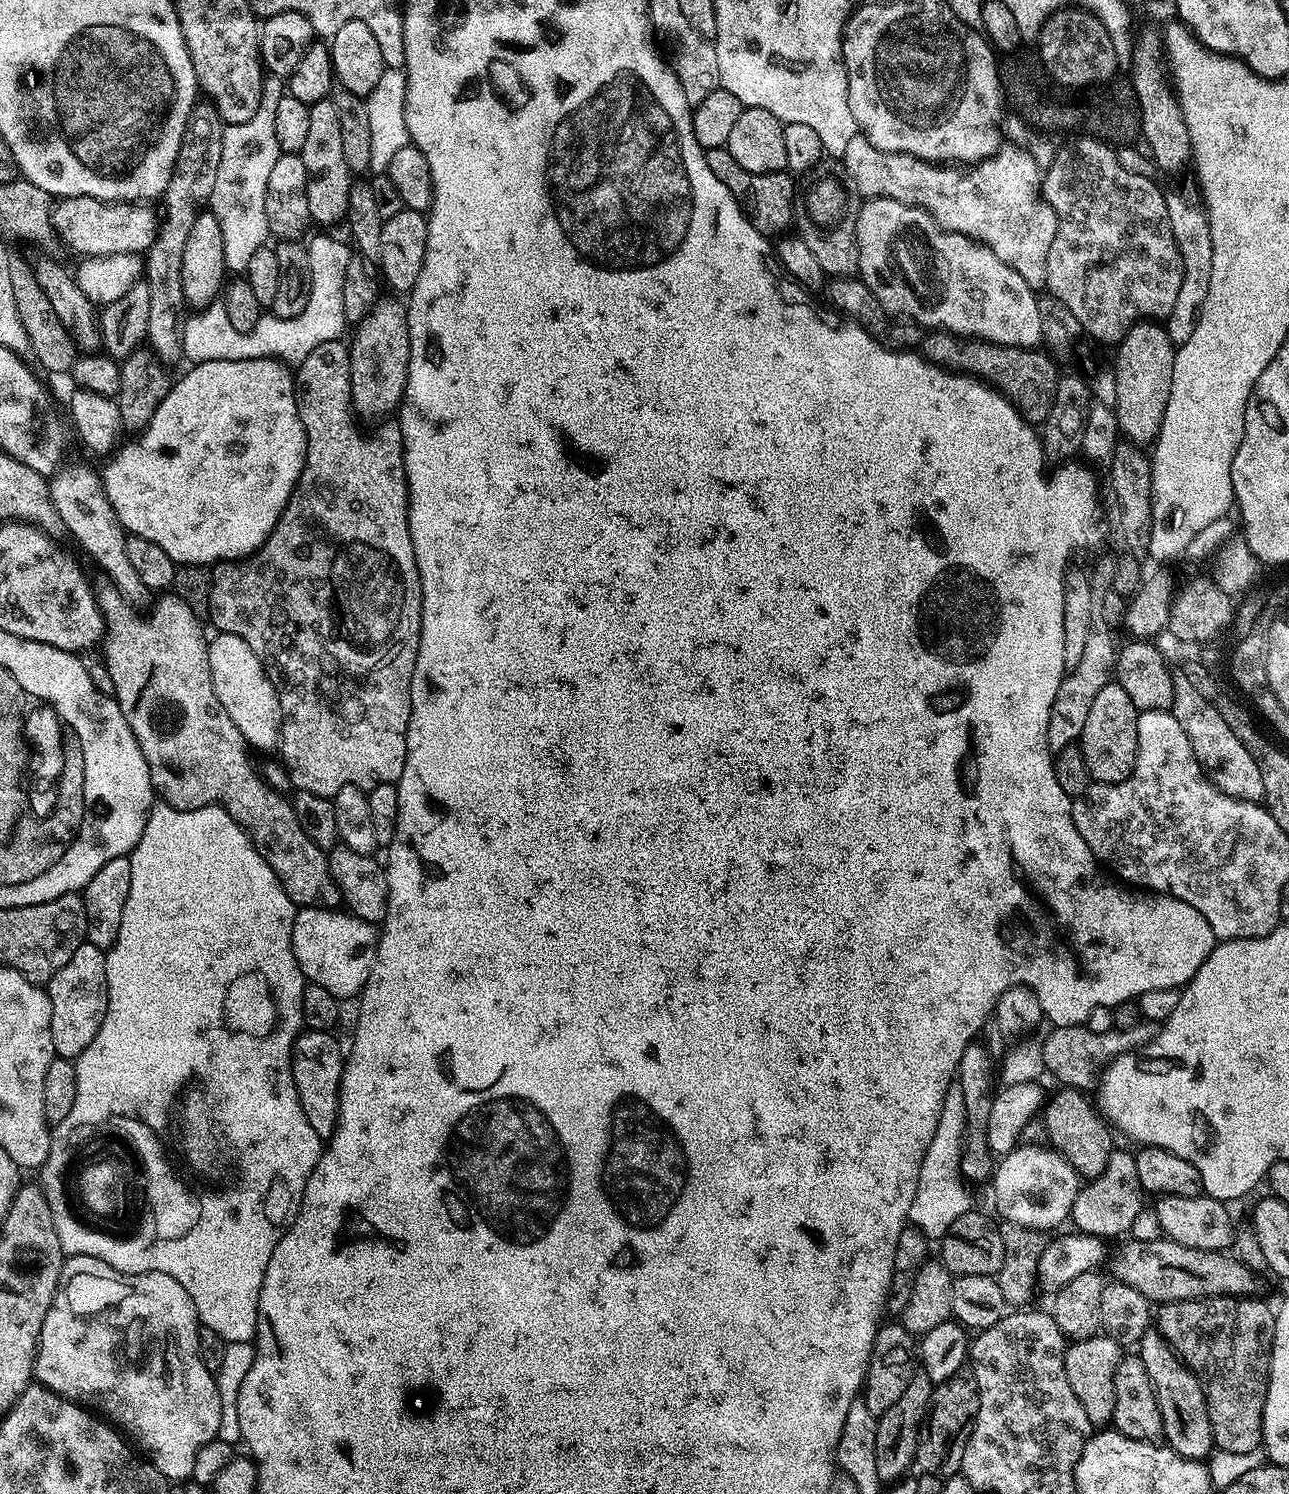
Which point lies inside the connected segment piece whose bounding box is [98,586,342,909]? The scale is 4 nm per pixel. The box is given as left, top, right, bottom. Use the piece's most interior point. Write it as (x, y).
(196, 758)

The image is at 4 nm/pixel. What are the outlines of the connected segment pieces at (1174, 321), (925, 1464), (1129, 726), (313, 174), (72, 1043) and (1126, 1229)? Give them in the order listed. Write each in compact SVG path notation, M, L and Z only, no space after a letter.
M1165 195L1168 207L1170 230L1174 234L1174 242L1178 254L1182 258L1182 286L1178 286L1178 294L1174 298L1174 310L1168 316L1166 327L1173 345L1185 344L1194 334L1194 326L1200 321L1200 311L1206 302L1206 294L1210 294L1210 270L1214 270L1214 242L1210 238L1208 214L1203 207L1195 208L1187 204L1180 196Z
M965 1366L946 1382L935 1385L932 1390L930 1411L926 1417L926 1431L916 1451L915 1467L925 1476L947 1478L960 1472L962 1454L966 1450L966 1442L972 1433L972 1425L976 1422L980 1391L971 1367Z
M1110 682L1102 686L1102 690L1098 690L1078 741L1082 758L1086 758L1086 770L1095 783L1117 784L1130 778L1138 754L1139 717L1140 713L1136 711L1134 702L1130 702L1126 690L1122 690L1120 684Z
M329 98L320 100L310 107L310 126L306 137L306 146L299 153L306 166L308 185L306 202L310 202L312 224L336 224L348 215L350 186L353 173L346 166L346 157L342 154L342 133L338 123L338 110Z
M83 943L70 954L70 962L54 974L46 985L50 998L50 1034L54 1042L54 1050L61 1060L73 1062L94 1042L94 1034L102 1026L102 1018L106 1018L108 1009L108 987L106 986L106 966L104 965L105 949L90 943Z
M1113 1150L1110 1162L1106 1162L1106 1170L1098 1178L1087 1181L1081 1187L1080 1193L1074 1198L1074 1206L1070 1217L1075 1231L1084 1233L1085 1236L1120 1236L1131 1233L1134 1218L1146 1207L1146 1193L1142 1182L1138 1182L1138 1162L1130 1151L1120 1152Z

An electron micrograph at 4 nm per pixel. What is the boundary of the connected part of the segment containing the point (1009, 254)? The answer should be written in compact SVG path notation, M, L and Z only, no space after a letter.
M857 134L850 138L842 157L842 172L861 197L877 200L890 198L894 202L909 204L921 208L935 218L936 223L946 232L957 232L977 240L996 252L1006 266L1010 266L1027 282L1033 290L1044 288L1046 278L1046 258L1050 254L1050 242L1054 242L1056 233L1056 215L1046 201L1042 191L1042 172L1036 169L1035 155L1032 152L1009 151L1005 147L991 159L981 160L975 166L969 167L969 172L959 172L956 166L941 166L939 163L929 163L917 156L901 152L883 152L873 146L866 137Z

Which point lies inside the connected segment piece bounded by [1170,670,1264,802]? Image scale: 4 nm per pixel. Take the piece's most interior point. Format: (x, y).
(1231, 765)

